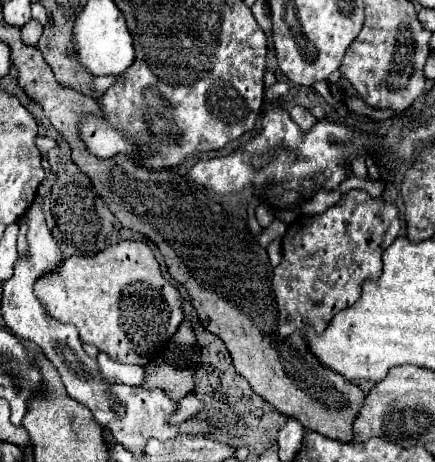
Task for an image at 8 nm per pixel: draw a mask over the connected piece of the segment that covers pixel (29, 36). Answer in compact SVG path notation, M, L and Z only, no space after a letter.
M30 20L28 24L22 26L22 40L30 46L36 46L40 34L42 34L42 26L36 20Z

